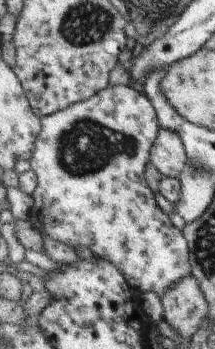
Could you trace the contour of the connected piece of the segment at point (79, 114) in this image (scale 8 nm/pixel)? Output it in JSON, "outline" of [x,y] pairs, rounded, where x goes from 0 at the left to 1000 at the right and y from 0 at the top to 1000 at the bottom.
{"outline":[[[577,238],[507,244],[386,292],[195,335],[195,384],[135,461],[172,510],[135,622],[163,653],[200,676],[242,676],[335,708],[405,708],[437,734],[530,751],[619,825],[665,840],[712,834],[740,848],[898,791],[865,670],[740,590],[679,507],[698,436],[744,367],[716,295],[670,264]]]}

